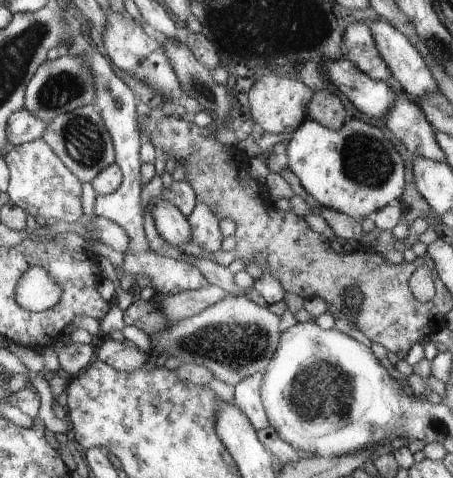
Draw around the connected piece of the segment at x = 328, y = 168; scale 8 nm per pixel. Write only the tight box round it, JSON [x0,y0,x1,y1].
[286,118,407,220]

